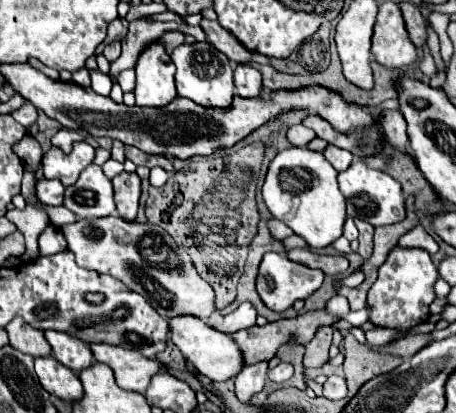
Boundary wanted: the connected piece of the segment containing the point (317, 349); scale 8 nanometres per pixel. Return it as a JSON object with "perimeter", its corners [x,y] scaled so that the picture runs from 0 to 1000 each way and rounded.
{"perimeter":[[[704,792],[695,801],[695,816],[682,821],[682,835],[669,835],[669,889],[704,889],[717,864],[721,864],[721,840],[726,840],[726,792]]]}

